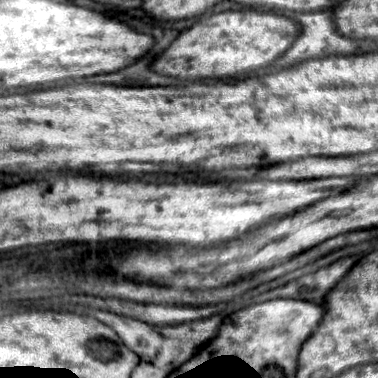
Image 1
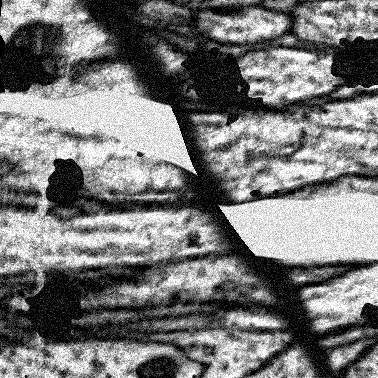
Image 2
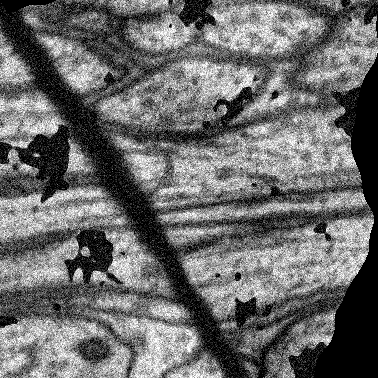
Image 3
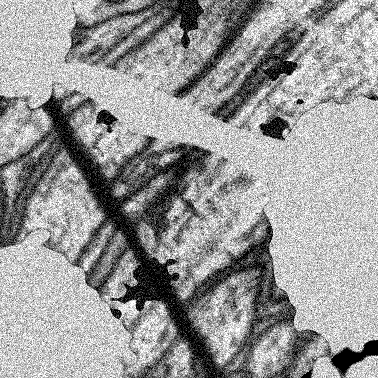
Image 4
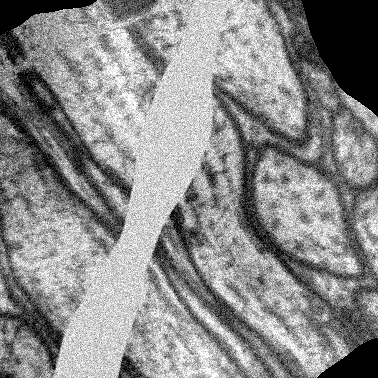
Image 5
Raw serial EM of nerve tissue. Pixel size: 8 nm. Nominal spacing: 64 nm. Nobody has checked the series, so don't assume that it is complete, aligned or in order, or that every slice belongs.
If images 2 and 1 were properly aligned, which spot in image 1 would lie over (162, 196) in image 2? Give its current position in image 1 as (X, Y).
(70, 167)

